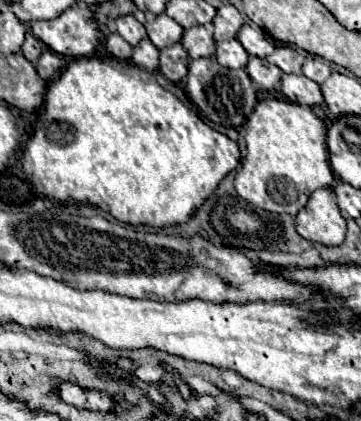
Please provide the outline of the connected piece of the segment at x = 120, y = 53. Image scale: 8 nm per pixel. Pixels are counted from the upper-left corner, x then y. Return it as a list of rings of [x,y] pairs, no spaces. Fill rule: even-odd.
[[[110,34],[106,40],[106,50],[110,56],[118,60],[130,60],[132,56],[132,46],[120,36],[120,34]]]

